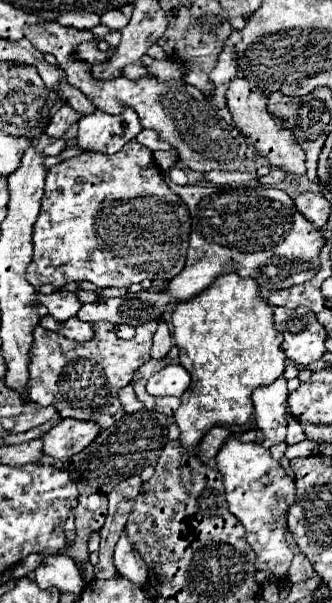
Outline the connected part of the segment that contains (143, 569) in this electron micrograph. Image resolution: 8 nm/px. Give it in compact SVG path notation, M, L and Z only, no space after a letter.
M123 531L117 545L115 545L115 567L121 573L121 577L143 585L147 581L147 565L141 559L141 555L133 549L127 533Z

